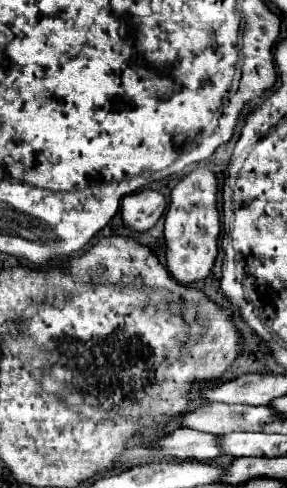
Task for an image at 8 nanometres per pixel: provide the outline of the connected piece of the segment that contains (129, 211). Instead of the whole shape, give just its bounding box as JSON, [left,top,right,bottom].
[122,189,166,231]

